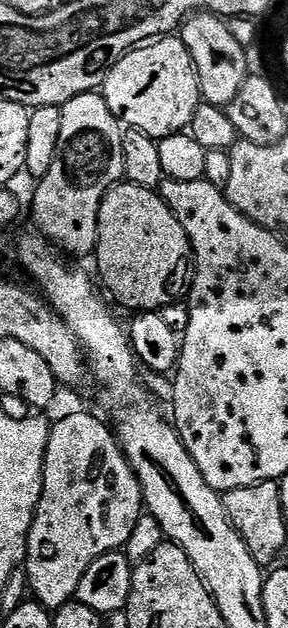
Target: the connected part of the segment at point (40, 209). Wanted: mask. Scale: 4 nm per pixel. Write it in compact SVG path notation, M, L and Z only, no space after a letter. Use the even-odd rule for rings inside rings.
M100 93L74 97L60 108L60 112L62 137L58 141L58 157L54 157L50 173L35 184L32 219L36 222L35 230L65 256L91 256L96 250L102 201L124 179L122 141L125 128Z

